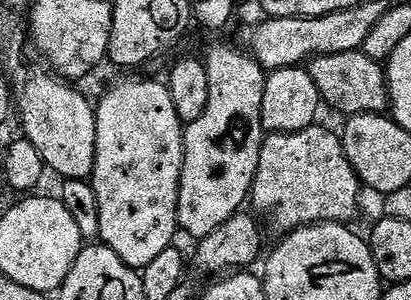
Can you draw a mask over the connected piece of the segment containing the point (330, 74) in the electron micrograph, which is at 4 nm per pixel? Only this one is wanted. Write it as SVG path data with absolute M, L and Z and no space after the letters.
M362 50L345 54L329 54L316 56L310 61L309 71L319 91L319 99L335 112L344 112L350 118L378 112L388 111L391 96L387 93L387 73L384 65L378 60L369 58Z

